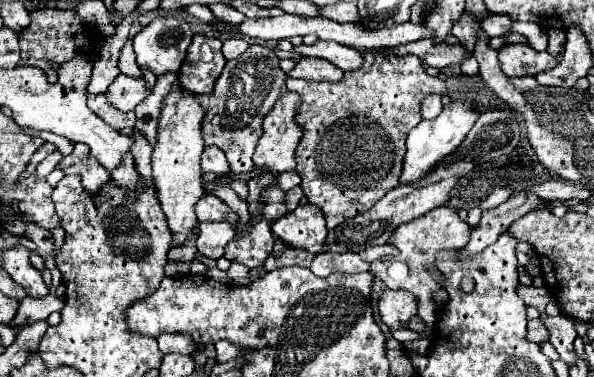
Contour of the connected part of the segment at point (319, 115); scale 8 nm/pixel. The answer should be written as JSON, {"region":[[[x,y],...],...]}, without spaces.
{"region":[[[364,53],[364,65],[358,71],[346,71],[344,79],[338,83],[318,83],[288,77],[286,85],[290,91],[300,95],[300,107],[296,111],[296,123],[302,127],[302,139],[296,147],[296,173],[302,177],[300,187],[308,203],[318,205],[324,211],[328,229],[334,229],[346,219],[368,211],[392,187],[398,185],[402,159],[406,153],[406,135],[422,121],[420,105],[426,95],[442,95],[444,91],[444,81],[430,77],[416,55],[384,57],[372,53]]]}

